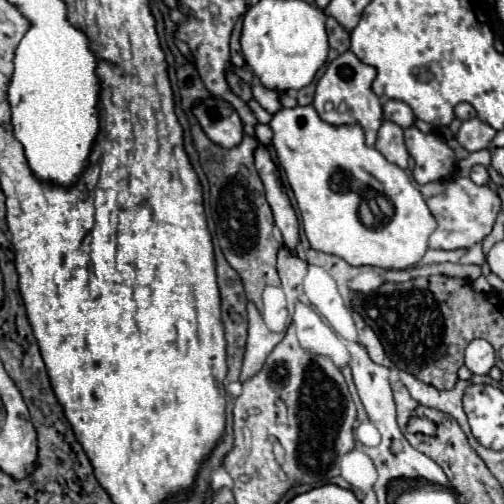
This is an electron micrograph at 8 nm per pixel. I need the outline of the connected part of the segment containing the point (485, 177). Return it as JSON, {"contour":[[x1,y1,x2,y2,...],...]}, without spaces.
{"contour":[[474,165,472,171,470,171,470,179,472,179,476,185,488,185,488,183,490,183,488,169,486,169,484,165]]}

